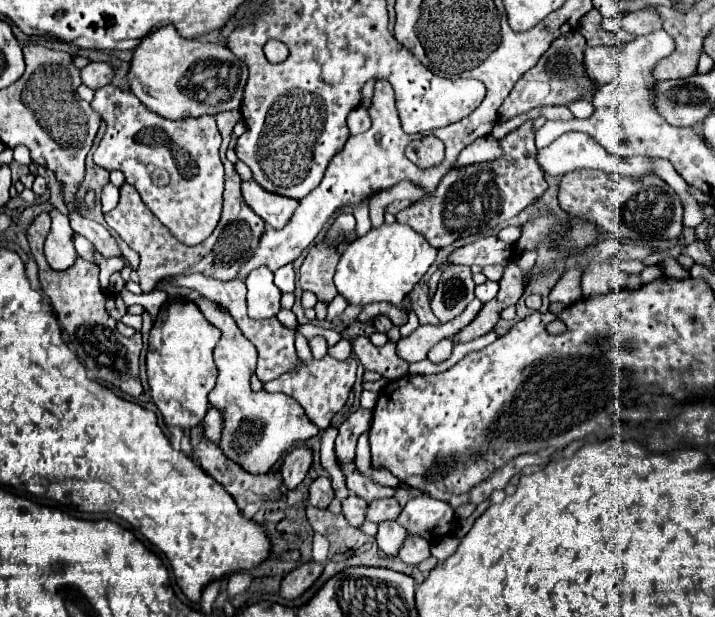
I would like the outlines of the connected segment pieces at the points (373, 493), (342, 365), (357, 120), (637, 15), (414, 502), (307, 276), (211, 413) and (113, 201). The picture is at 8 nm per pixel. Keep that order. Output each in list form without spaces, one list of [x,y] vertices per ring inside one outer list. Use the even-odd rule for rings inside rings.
[[[352,470],[346,474],[346,486],[352,494],[360,496],[362,500],[370,502],[374,498],[386,498],[386,496],[394,496],[394,490],[392,488],[386,488],[386,486],[380,486],[376,484],[372,478],[360,474],[358,470]]]
[[[326,354],[320,360],[304,362],[302,368],[286,372],[278,376],[276,380],[270,380],[264,384],[268,392],[284,392],[300,402],[300,406],[306,410],[306,416],[318,426],[328,428],[332,416],[346,404],[346,398],[352,390],[352,358],[348,360],[336,360],[330,354]]]
[[[358,106],[356,110],[350,112],[348,116],[348,128],[352,134],[360,134],[360,132],[366,132],[370,128],[370,116],[366,112],[366,108]]]
[[[642,8],[638,12],[628,12],[626,16],[620,18],[620,24],[626,32],[630,34],[650,34],[658,28],[662,28],[662,22],[658,14],[652,8]]]
[[[422,494],[406,502],[396,522],[404,526],[408,534],[418,534],[428,542],[436,542],[454,530],[454,508],[448,502]]]
[[[324,242],[314,244],[304,264],[300,266],[300,286],[302,290],[310,290],[318,296],[322,302],[330,302],[334,298],[334,270],[340,260],[340,254],[336,248],[328,248]]]
[[[208,410],[206,418],[204,418],[204,434],[208,440],[212,442],[220,442],[220,432],[224,426],[224,418],[220,410]]]
[[[106,184],[102,190],[102,210],[110,212],[118,204],[118,188],[114,184]]]

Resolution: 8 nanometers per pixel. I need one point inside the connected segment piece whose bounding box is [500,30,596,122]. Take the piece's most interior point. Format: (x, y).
(559, 78)

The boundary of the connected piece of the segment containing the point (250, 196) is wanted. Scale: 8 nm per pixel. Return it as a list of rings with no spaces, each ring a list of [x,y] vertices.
[[[256,180],[242,184],[242,196],[246,204],[272,228],[284,228],[298,208],[300,200],[288,200],[288,196],[276,196],[274,192],[264,192]]]

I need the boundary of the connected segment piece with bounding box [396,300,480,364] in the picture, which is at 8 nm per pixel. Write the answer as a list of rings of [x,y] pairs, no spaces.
[[[472,300],[460,316],[452,318],[446,324],[424,324],[424,326],[418,326],[410,336],[398,340],[396,354],[400,358],[404,358],[406,362],[410,362],[410,364],[418,362],[418,360],[424,360],[428,350],[434,344],[438,344],[442,338],[450,338],[456,332],[460,332],[466,324],[470,324],[474,320],[478,310],[480,310],[480,300]]]

